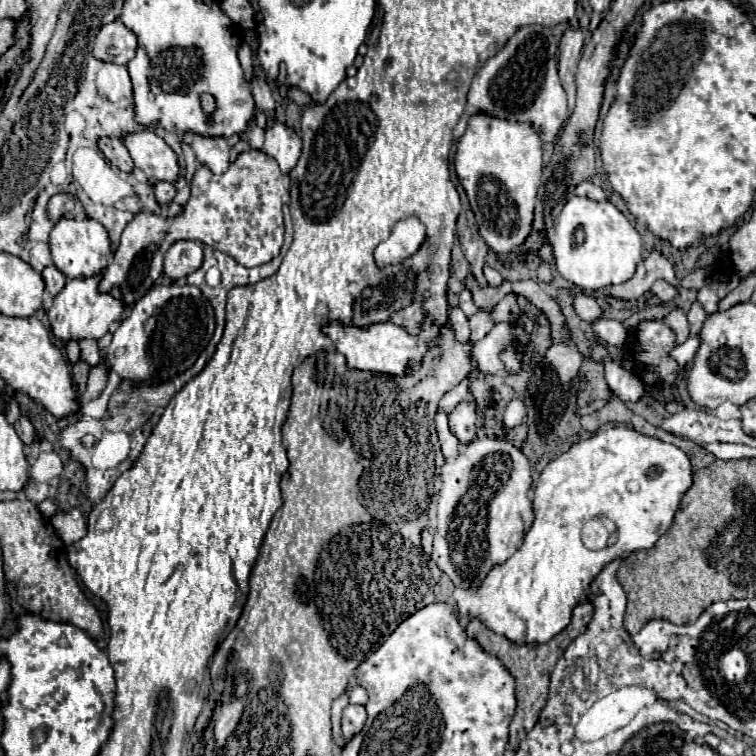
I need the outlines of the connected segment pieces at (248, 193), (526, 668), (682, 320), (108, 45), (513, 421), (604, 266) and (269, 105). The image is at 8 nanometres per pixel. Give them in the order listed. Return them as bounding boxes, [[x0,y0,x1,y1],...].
[[100,151,290,305],[466,601,594,751],[664,309,688,345],[92,21,136,65],[503,399,526,427],[552,196,642,291],[252,75,274,117]]

